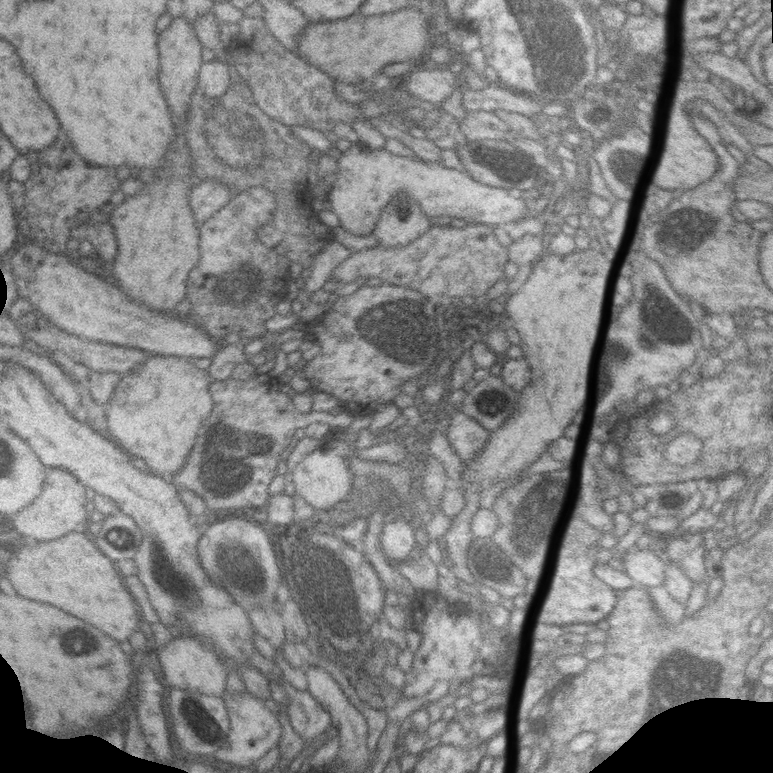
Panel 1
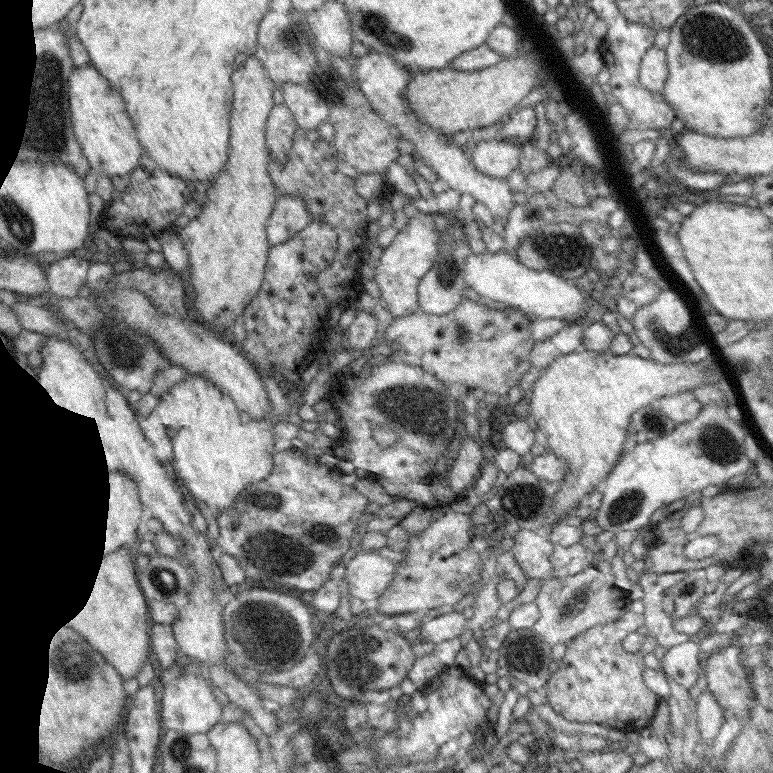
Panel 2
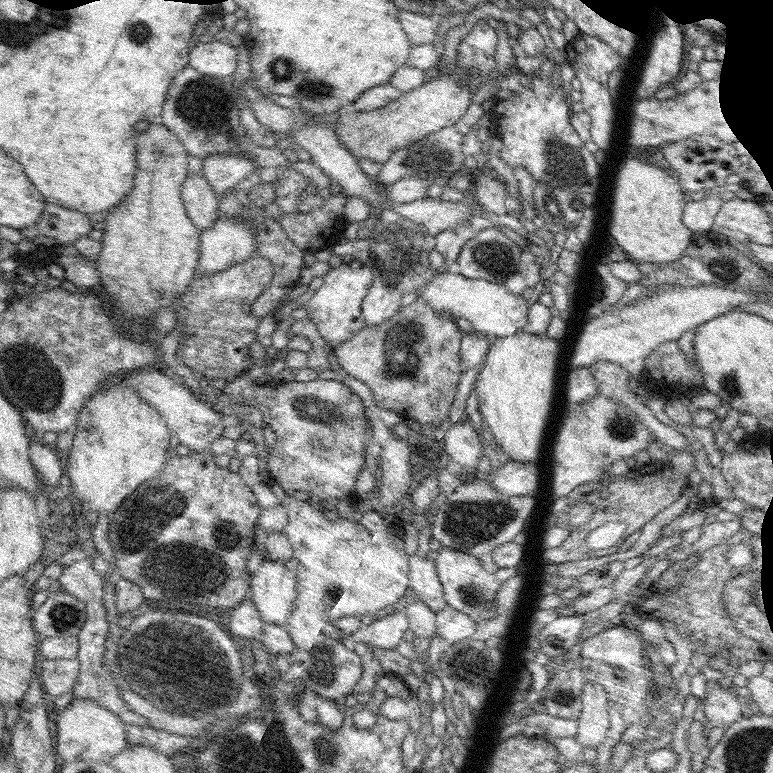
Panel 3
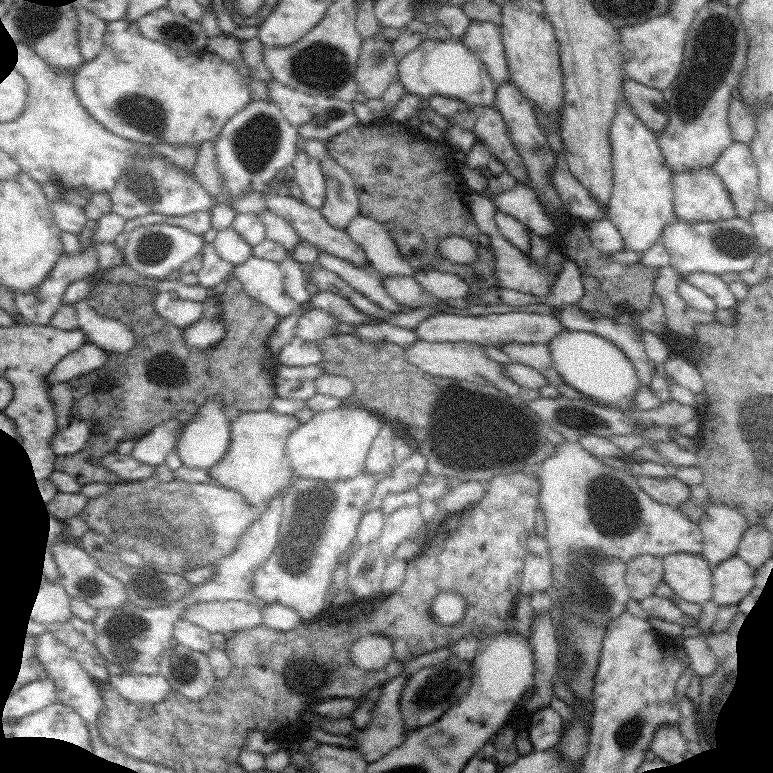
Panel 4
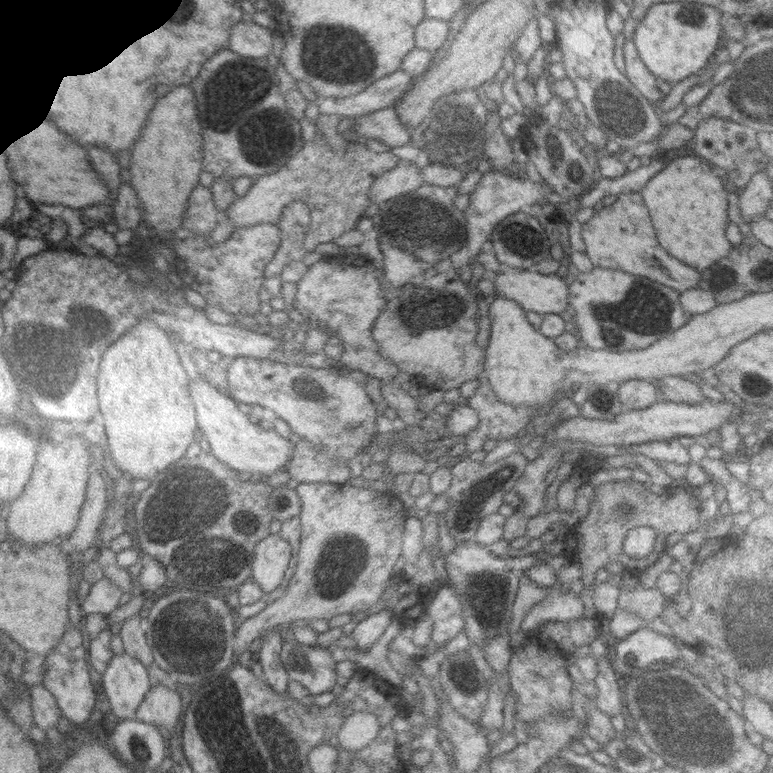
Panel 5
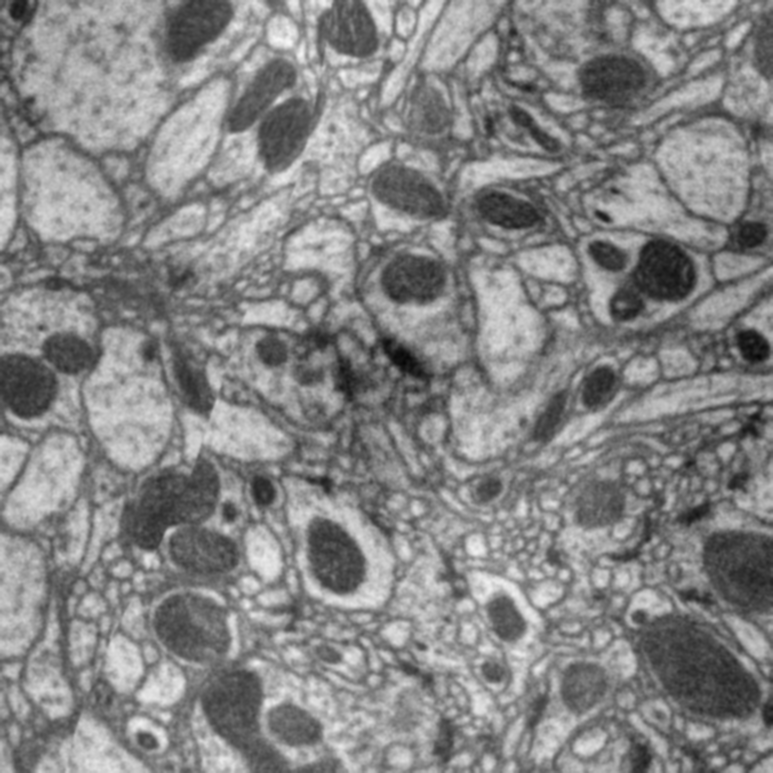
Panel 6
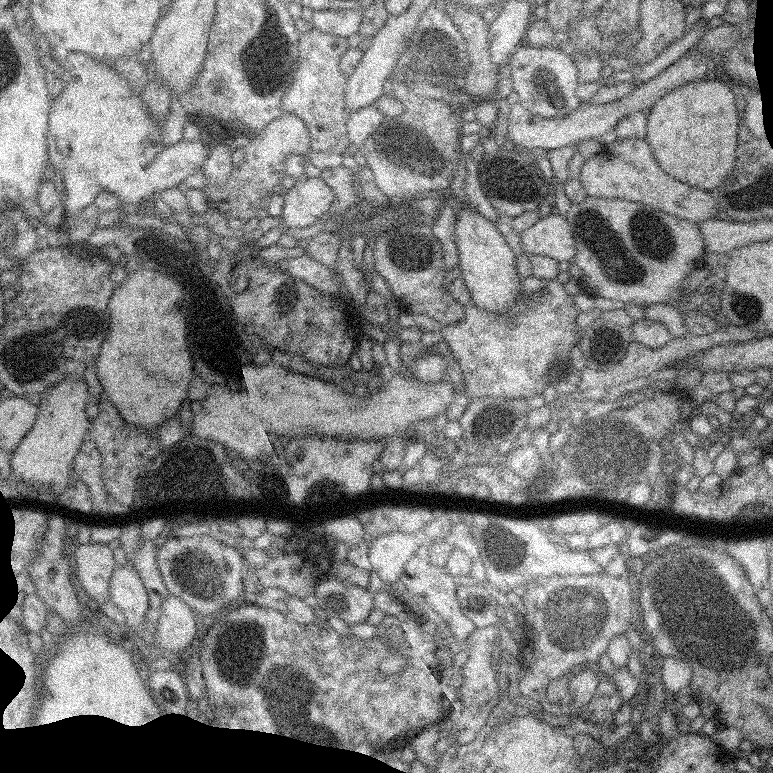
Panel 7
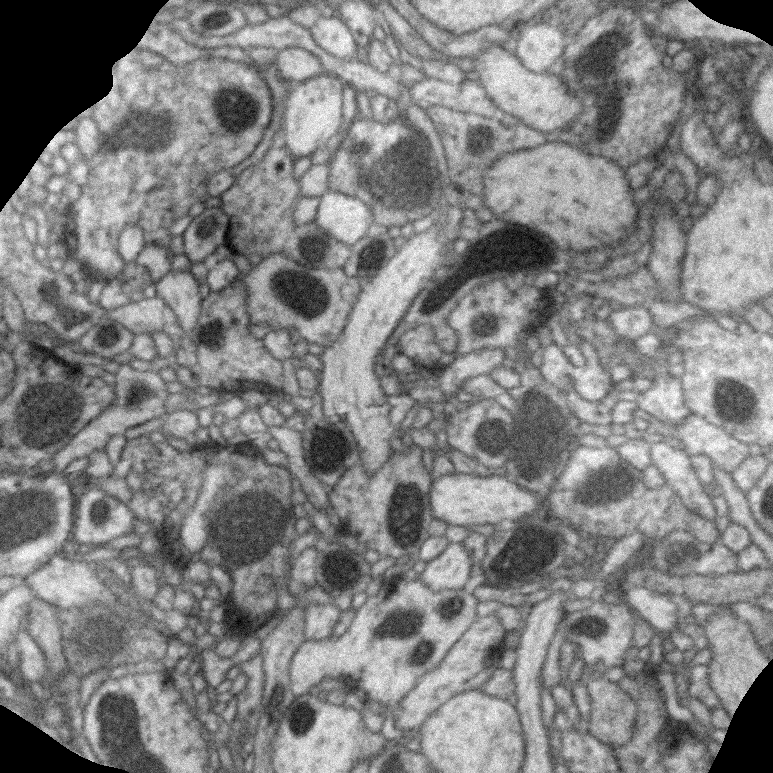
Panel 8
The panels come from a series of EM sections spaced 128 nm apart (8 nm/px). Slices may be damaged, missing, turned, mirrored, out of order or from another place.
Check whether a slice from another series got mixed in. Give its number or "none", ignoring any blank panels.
4

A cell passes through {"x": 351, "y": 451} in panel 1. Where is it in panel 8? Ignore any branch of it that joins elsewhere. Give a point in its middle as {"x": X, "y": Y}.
{"x": 343, "y": 218}

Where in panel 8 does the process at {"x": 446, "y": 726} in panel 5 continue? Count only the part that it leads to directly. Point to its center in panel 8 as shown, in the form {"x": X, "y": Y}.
{"x": 231, "y": 360}

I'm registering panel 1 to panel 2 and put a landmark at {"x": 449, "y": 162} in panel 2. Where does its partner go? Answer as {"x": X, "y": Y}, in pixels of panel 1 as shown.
{"x": 372, "y": 98}

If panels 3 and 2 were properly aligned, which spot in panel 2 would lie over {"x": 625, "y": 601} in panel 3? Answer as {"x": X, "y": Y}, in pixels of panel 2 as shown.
{"x": 737, "y": 629}

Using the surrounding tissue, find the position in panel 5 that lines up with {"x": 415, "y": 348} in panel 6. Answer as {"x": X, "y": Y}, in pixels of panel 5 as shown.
{"x": 431, "y": 368}

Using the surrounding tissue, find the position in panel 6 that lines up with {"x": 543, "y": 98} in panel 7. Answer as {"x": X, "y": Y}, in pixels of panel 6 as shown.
{"x": 519, "y": 135}

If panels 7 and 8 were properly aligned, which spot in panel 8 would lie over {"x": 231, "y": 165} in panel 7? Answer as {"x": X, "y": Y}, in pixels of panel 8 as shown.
{"x": 637, "y": 342}

